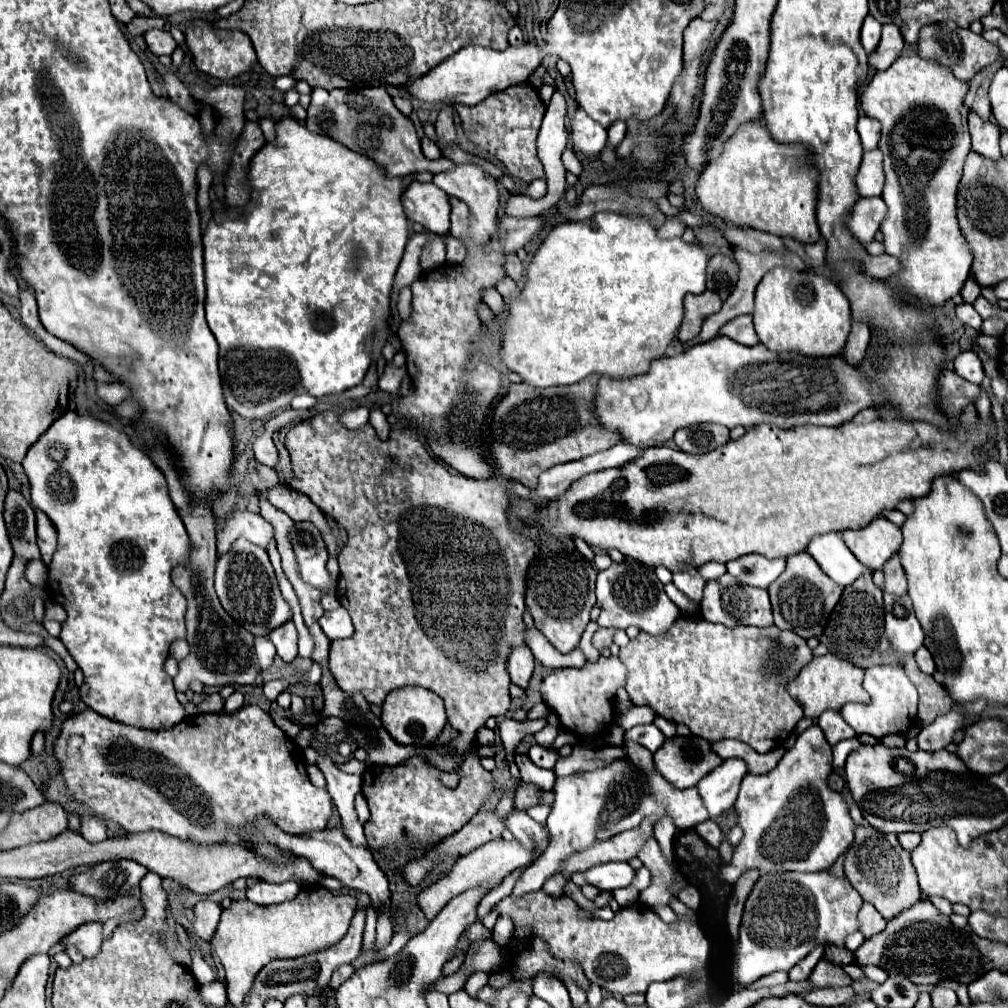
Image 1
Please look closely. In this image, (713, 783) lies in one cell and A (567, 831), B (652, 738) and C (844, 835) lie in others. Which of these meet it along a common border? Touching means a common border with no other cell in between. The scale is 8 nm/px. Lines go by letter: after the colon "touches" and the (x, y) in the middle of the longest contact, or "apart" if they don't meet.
A: touches (703, 801)
B: apart
C: touches (738, 789)

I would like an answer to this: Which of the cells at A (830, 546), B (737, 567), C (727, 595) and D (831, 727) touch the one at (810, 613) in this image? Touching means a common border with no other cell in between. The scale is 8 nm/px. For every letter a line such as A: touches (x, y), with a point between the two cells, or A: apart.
A: touches (823, 570)
B: touches (779, 575)
C: touches (771, 606)
D: apart

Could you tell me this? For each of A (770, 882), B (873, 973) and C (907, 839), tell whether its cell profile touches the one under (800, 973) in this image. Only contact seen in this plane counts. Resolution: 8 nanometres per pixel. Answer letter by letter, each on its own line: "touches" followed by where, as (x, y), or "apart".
A: touches (804, 956)
B: apart
C: apart

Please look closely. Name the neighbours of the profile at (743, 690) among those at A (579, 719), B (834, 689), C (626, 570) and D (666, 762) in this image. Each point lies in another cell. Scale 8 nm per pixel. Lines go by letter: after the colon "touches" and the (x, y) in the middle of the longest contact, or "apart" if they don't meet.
A: touches (626, 669)
B: touches (789, 692)
C: touches (663, 633)
D: touches (701, 737)

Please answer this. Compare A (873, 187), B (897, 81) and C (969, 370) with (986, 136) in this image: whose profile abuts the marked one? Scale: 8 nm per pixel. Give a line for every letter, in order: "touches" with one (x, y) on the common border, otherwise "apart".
A: apart
B: touches (969, 131)
C: apart

